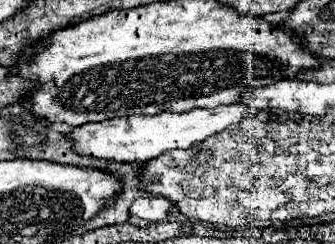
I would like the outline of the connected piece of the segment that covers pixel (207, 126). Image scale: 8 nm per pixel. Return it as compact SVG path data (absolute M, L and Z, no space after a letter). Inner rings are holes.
M228 104L218 108L194 108L184 114L172 114L172 112L160 112L154 116L124 116L124 118L112 118L106 122L96 124L84 124L76 126L70 132L66 132L66 140L70 140L72 150L80 156L94 156L114 162L146 162L162 152L170 152L176 148L190 148L194 142L202 142L212 134L222 132L224 128L242 122L246 116L250 116L252 110L244 104Z

